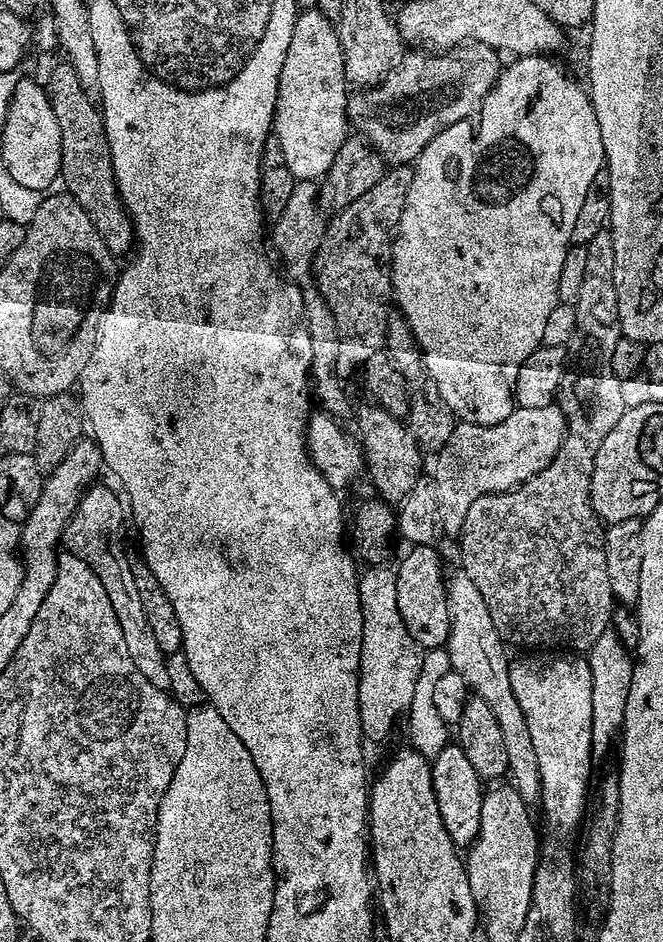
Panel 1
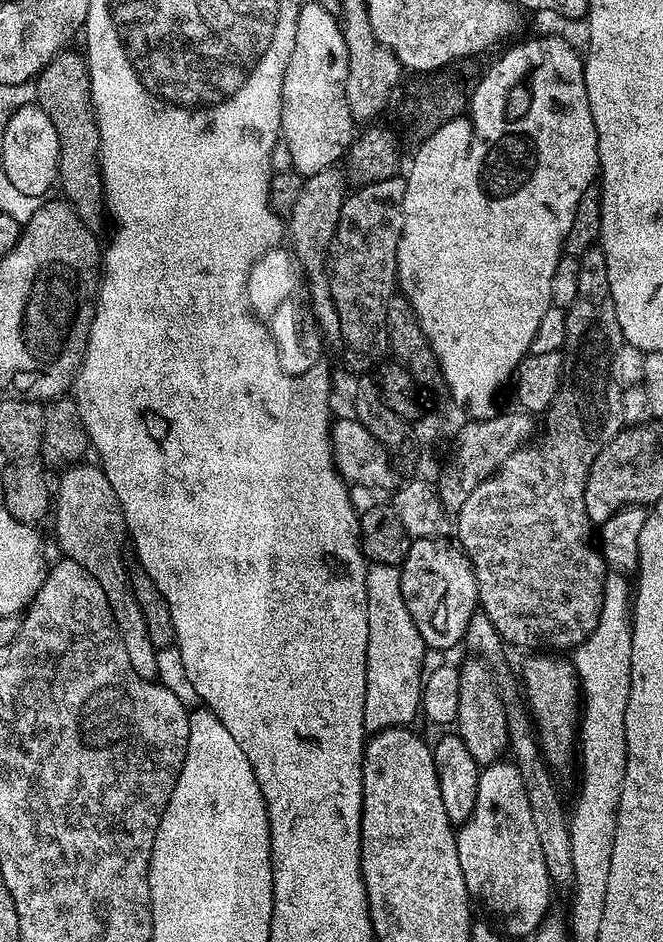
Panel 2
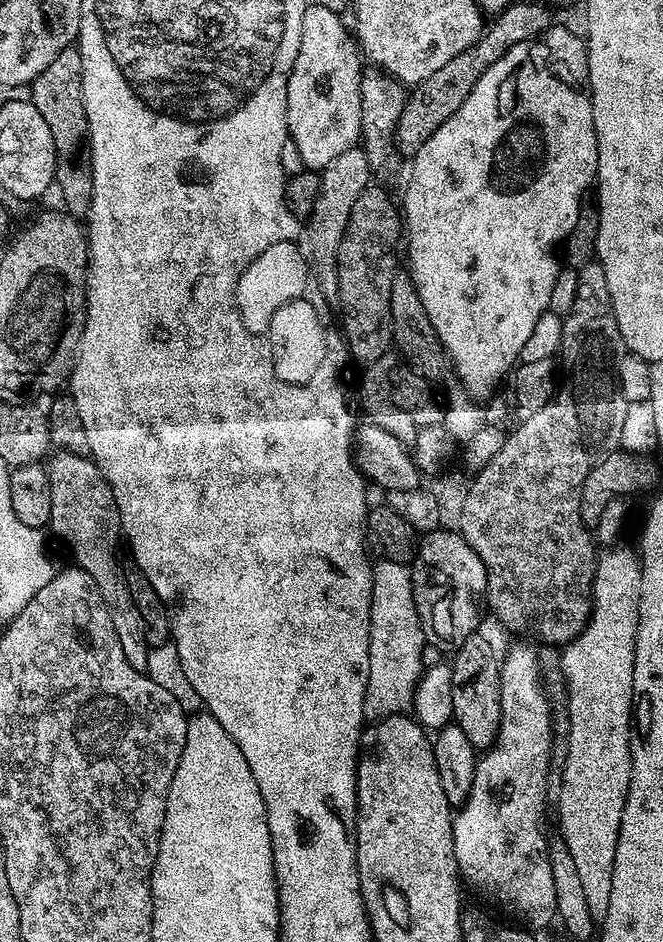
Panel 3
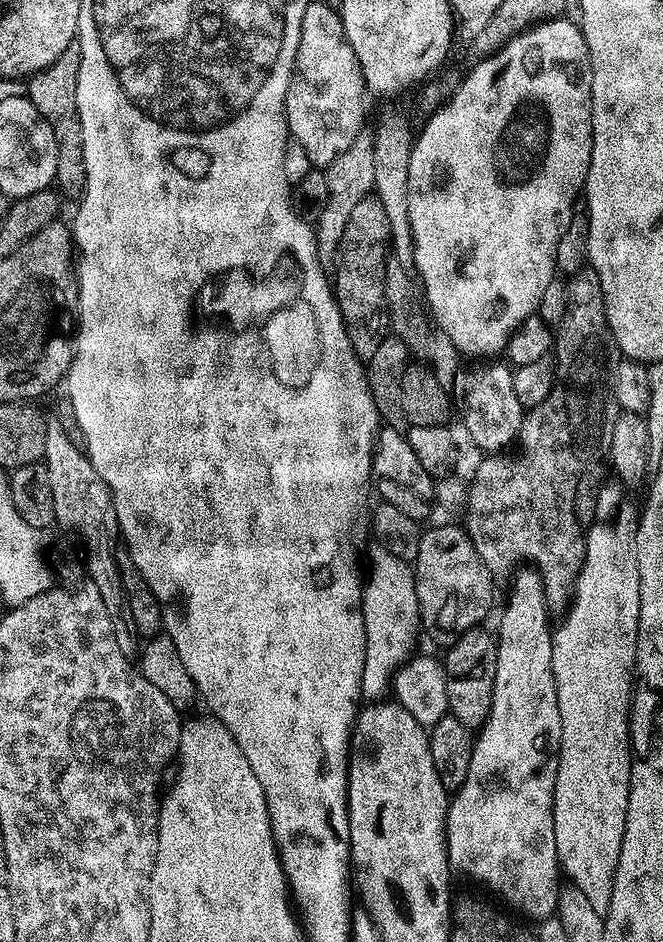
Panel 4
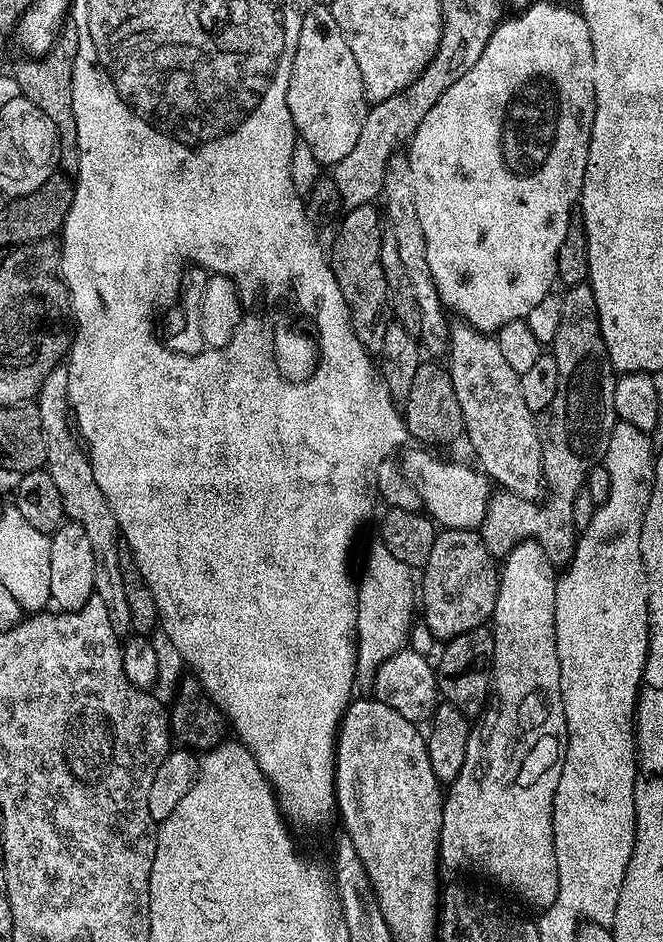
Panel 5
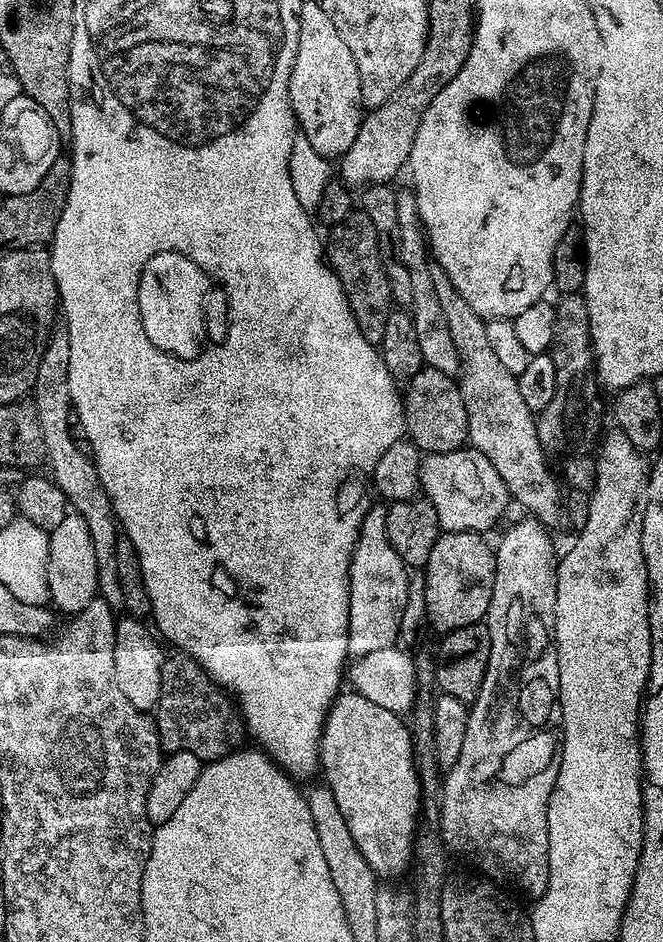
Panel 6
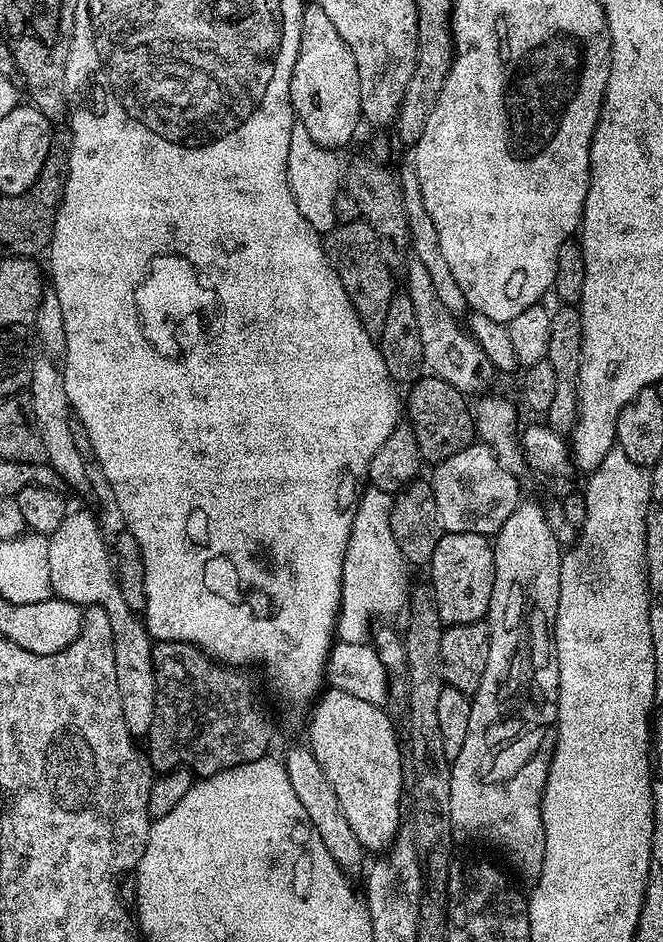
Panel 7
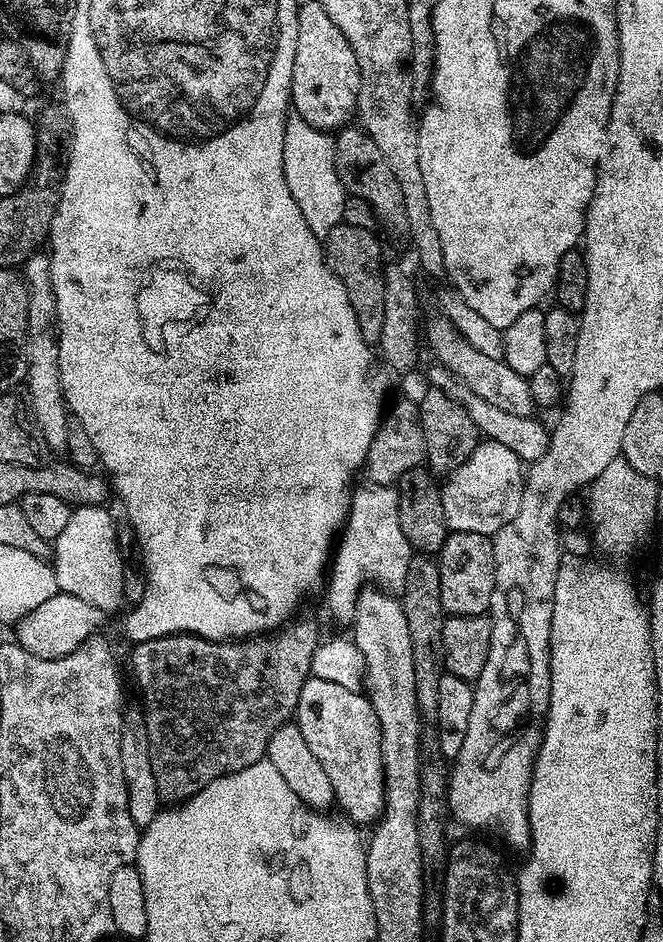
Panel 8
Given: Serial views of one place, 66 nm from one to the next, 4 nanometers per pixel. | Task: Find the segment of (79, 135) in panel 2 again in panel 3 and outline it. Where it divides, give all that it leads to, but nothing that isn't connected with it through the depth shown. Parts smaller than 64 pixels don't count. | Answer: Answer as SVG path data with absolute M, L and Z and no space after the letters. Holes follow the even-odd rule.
M73 46L62 50L42 74L32 81L32 97L30 102L42 114L42 119L46 121L46 126L50 126L50 134L54 134L54 146L56 147L56 179L55 183L60 184L60 196L64 199L63 207L71 215L77 218L84 218L88 215L88 204L92 201L92 178L89 169L76 161L76 155L81 155L86 144L88 134L88 123L84 113L84 103L82 102L82 58L79 47Z

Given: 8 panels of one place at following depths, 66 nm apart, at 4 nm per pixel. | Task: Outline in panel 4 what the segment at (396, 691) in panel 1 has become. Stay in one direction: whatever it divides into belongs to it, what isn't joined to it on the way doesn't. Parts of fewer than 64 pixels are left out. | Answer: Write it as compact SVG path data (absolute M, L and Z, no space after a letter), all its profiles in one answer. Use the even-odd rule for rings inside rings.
M377 547L375 551L372 569L366 572L364 601L360 611L366 630L366 658L360 691L368 702L380 702L389 695L393 676L413 655L418 644L416 635L419 637L422 632L413 565L402 558L394 558L394 554L385 548Z

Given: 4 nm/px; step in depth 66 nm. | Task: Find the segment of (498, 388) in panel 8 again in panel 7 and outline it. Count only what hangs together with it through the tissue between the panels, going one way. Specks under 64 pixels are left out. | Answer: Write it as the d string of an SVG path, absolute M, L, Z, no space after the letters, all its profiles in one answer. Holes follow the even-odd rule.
M409 259L406 265L408 288L406 294L414 305L414 315L418 322L418 335L422 338L422 358L425 369L431 375L450 382L458 391L465 394L484 394L489 391L494 377L494 369L486 354L478 346L476 339L464 327L460 326L457 317L446 310L446 305L438 298L434 282L430 282L430 273L422 262Z

